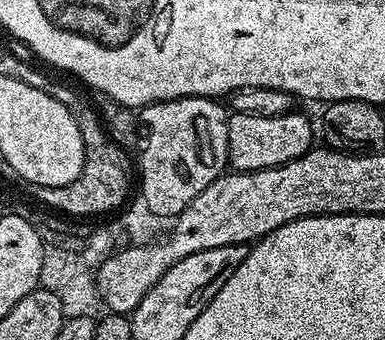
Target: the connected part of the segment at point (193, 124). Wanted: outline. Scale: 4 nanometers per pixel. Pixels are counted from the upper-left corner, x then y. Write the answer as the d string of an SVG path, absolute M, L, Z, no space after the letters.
M201 95L184 97L172 101L150 103L137 112L138 141L136 152L136 167L142 170L142 187L140 193L148 201L149 208L154 214L167 217L177 217L192 200L200 197L212 181L223 174L230 154L228 153L228 111L221 107L218 99L207 99Z

